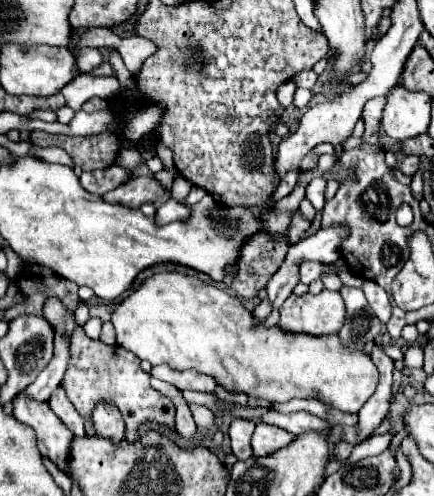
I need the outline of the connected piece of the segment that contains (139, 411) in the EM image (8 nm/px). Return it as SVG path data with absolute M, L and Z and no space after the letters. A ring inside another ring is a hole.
M77 327L72 335L70 353L74 353L72 362L64 374L62 386L68 400L74 404L76 412L84 418L86 436L94 434L92 428L92 408L98 400L116 402L118 410L126 422L126 438L134 442L138 438L138 428L148 420L156 420L168 428L174 428L174 404L170 398L160 394L150 386L150 374L140 368L140 358L120 346L108 346L99 340L86 336L83 327Z

